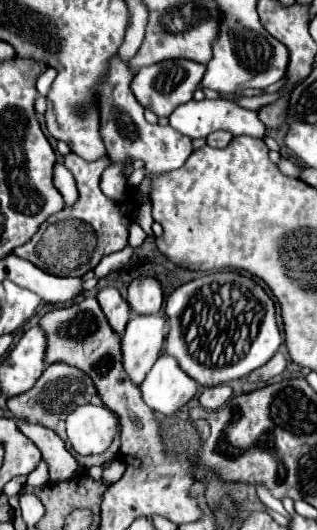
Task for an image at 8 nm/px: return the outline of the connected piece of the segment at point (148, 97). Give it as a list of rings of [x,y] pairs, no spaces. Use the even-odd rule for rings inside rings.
[[[163,60],[151,66],[143,66],[139,68],[131,90],[135,94],[135,98],[145,106],[151,108],[157,116],[169,116],[177,106],[189,102],[195,94],[195,90],[199,88],[201,80],[205,74],[205,66],[193,60]]]

